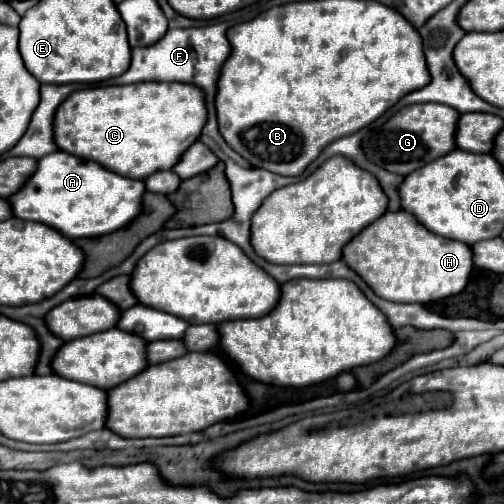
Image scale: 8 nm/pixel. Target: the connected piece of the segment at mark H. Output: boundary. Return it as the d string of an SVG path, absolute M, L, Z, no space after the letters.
M404 210L386 212L370 226L362 228L356 238L342 248L342 260L380 298L418 304L436 302L462 292L474 266L470 246L428 232Z

